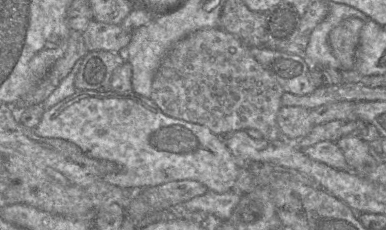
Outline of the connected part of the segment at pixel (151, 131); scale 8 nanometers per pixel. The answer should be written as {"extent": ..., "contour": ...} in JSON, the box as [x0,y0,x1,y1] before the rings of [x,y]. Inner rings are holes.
{"extent":[34,89,239,193],"contour":[[[76,89],[73,95],[46,109],[34,129],[41,137],[69,141],[88,157],[113,162],[117,171],[104,176],[104,181],[131,191],[158,186],[171,181],[198,181],[216,193],[231,191],[238,175],[239,162],[226,147],[223,139],[207,127],[165,115],[150,99],[133,91],[91,91]]]}

